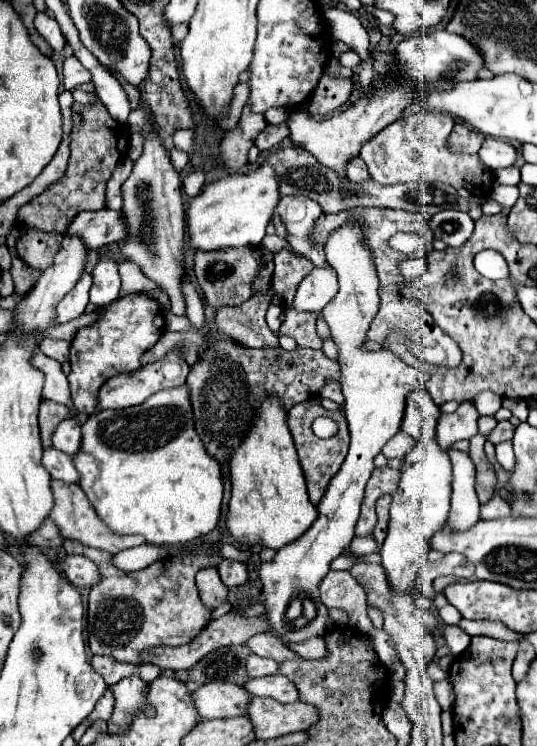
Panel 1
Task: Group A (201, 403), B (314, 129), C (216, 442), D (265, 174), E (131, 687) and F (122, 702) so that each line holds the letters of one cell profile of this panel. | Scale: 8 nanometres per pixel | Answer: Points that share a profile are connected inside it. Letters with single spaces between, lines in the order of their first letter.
A C
B
D
E F

